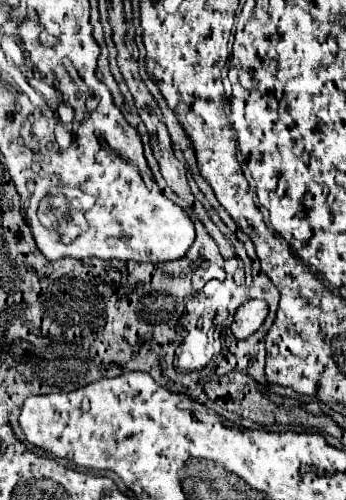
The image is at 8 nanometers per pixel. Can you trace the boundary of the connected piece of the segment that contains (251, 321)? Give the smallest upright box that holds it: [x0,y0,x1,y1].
[231,301,269,339]

